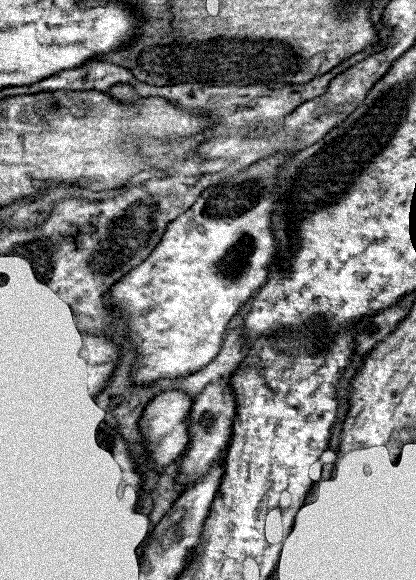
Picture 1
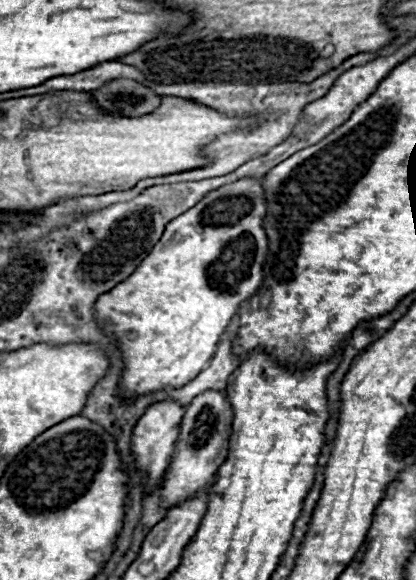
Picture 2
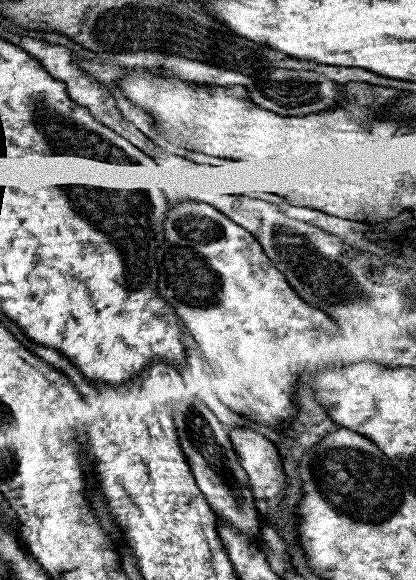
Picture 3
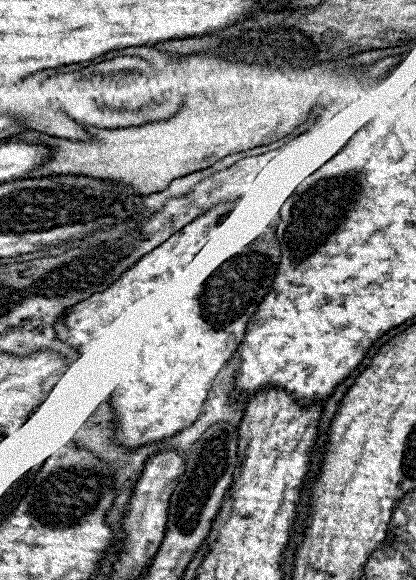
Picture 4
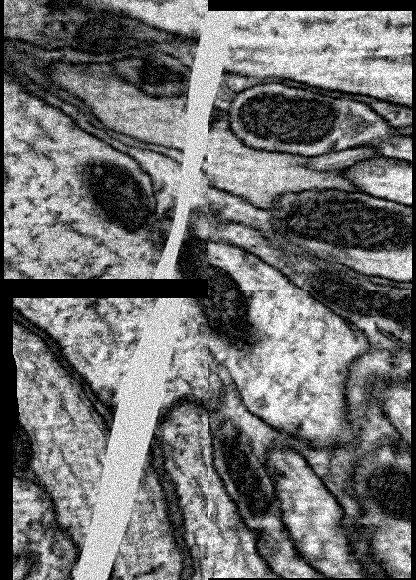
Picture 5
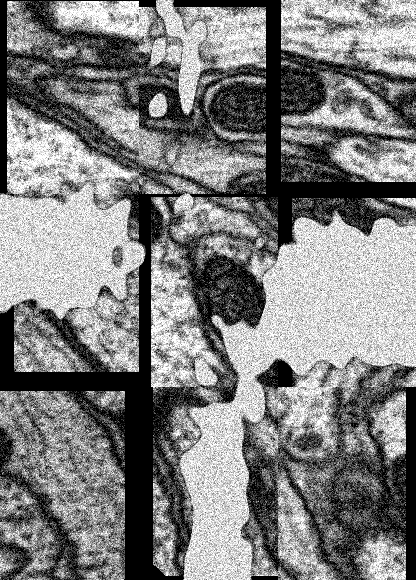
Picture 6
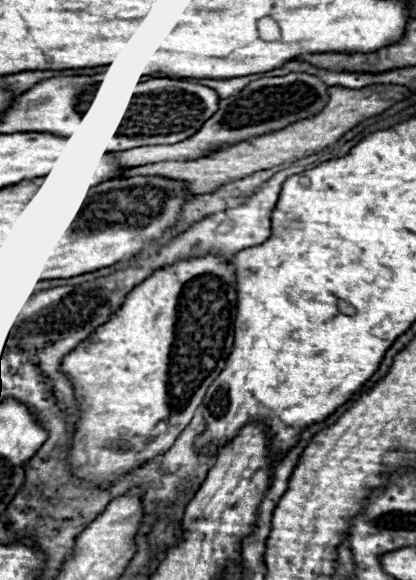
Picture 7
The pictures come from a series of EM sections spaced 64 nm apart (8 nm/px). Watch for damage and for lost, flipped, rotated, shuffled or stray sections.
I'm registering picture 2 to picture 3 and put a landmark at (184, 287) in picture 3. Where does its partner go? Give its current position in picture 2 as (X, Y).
(233, 280)

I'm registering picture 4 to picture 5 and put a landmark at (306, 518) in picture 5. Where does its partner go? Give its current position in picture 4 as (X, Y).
(142, 533)

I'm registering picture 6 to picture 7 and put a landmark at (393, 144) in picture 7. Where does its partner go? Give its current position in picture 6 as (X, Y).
(36, 138)

